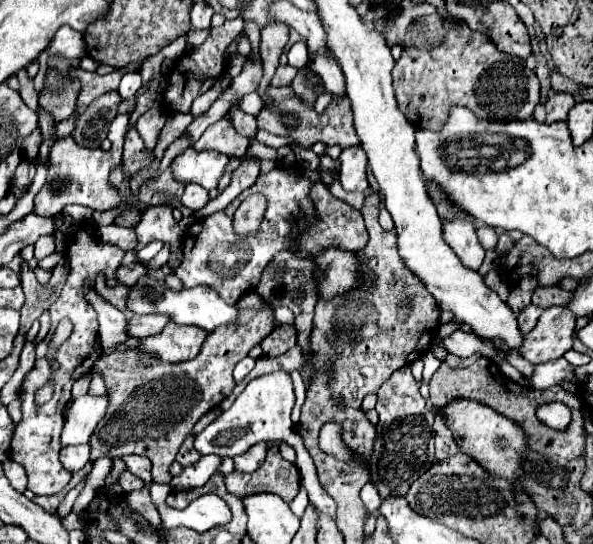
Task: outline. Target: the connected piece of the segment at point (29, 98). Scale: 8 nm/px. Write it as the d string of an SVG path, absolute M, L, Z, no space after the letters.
M21 69L17 73L17 78L20 83L20 95L26 105L38 114L38 94L34 90L34 83L31 81L27 74L27 69Z

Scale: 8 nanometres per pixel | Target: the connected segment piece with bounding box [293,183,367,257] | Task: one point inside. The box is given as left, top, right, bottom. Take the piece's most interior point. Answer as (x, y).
(338, 225)

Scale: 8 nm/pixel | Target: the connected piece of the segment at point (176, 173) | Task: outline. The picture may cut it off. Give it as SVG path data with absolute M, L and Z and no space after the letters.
M189 147L183 153L179 153L179 157L173 159L171 171L173 179L179 183L197 183L211 191L217 187L217 181L223 175L227 163L229 163L227 155L215 151L197 153L193 147Z

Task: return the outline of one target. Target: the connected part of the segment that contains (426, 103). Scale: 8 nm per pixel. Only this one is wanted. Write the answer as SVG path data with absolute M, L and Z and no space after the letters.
M449 17L443 21L447 33L441 39L441 45L431 49L403 45L403 53L393 67L395 97L407 121L411 121L411 125L417 129L441 129L443 121L447 121L449 109L455 105L471 107L475 115L485 115L485 119L491 119L495 115L511 115L511 121L529 119L535 105L539 105L539 79L527 67L527 63L515 55L501 53L499 49L495 49L493 41L489 37L483 37L483 33L475 33L467 29L467 25L455 25Z

